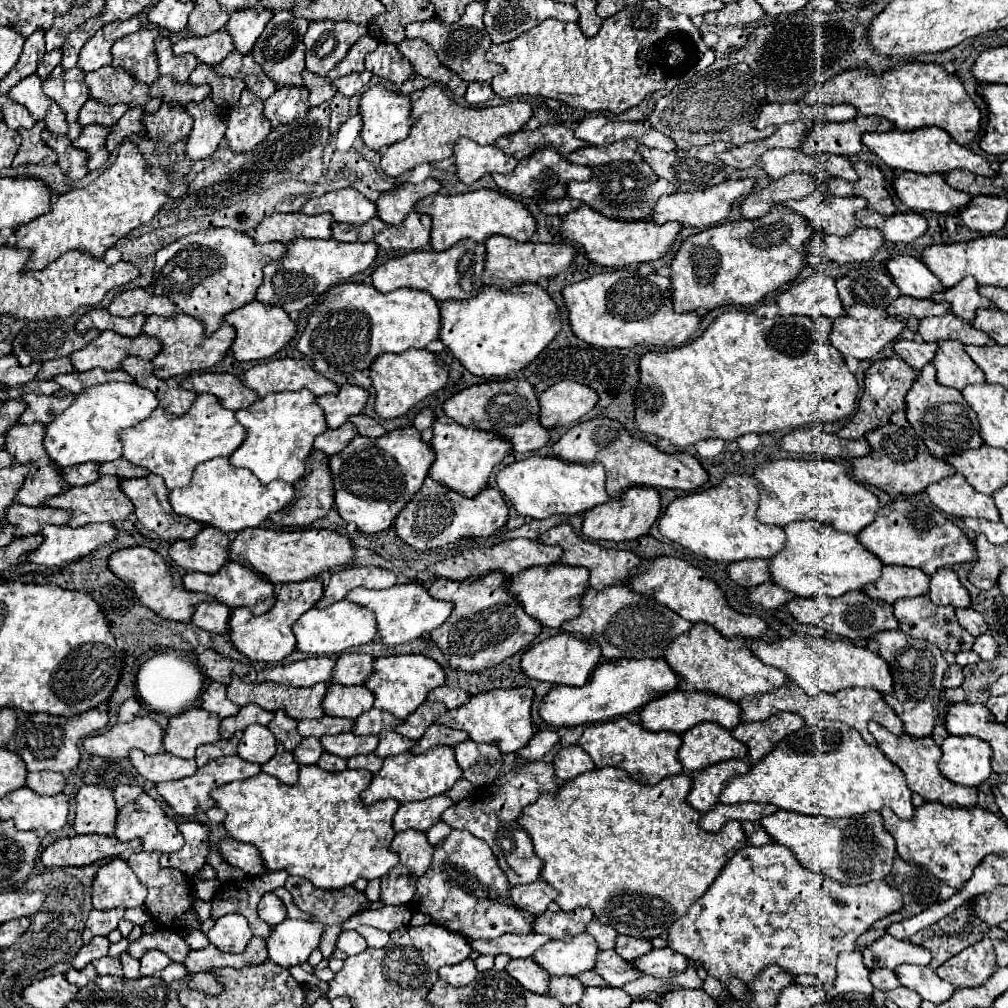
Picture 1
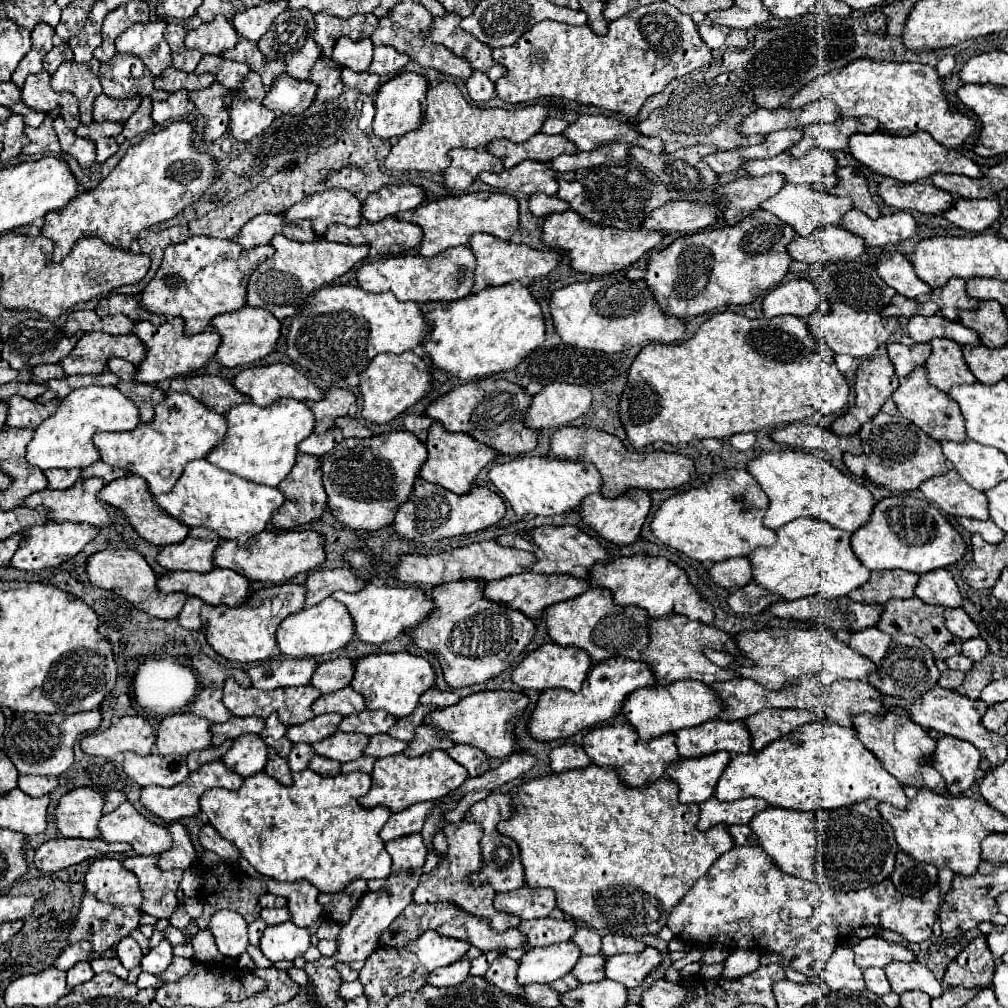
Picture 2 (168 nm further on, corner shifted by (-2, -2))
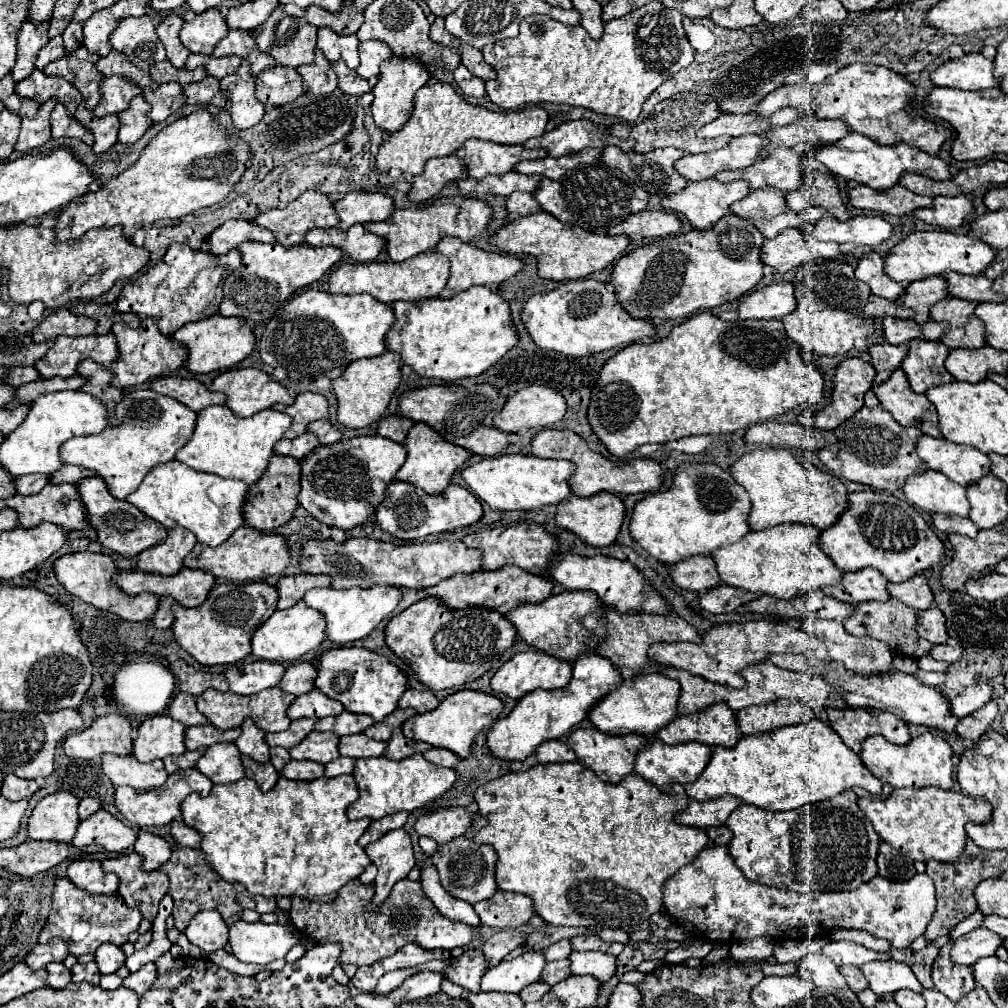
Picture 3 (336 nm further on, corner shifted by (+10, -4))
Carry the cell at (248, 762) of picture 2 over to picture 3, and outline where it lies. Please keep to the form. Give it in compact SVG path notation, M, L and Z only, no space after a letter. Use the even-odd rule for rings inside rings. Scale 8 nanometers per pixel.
M234 742L214 744L206 750L206 754L198 760L196 768L214 780L214 784L232 784L244 778L246 770L242 766L242 754L238 752Z

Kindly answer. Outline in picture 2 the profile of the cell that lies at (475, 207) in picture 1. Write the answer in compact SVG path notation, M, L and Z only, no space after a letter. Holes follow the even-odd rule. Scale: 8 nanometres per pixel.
M470 192L424 202L414 210L400 212L396 218L418 224L422 228L422 242L418 252L422 256L434 256L446 248L468 244L468 240L478 232L492 234L500 240L510 240L518 228L518 202L510 194L502 192Z

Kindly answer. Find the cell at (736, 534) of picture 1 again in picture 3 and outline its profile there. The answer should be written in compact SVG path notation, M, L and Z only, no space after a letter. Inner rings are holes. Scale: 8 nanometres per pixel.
M682 464L676 470L674 486L670 490L650 494L636 504L632 522L630 522L630 534L650 556L654 556L666 564L676 564L676 562L688 560L692 556L698 556L698 554L710 556L714 550L722 548L724 544L742 540L750 532L750 526L748 526L750 508L752 506L750 506L748 492L740 484L736 484L736 480L720 466L716 466L716 464Z

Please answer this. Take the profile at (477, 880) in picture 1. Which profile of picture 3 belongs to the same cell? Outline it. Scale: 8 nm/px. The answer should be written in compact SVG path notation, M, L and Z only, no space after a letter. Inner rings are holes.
M450 806L450 808L438 808L430 814L422 814L416 820L414 828L420 836L428 836L438 844L442 844L454 840L454 836L464 834L470 828L470 824L472 820L466 808Z

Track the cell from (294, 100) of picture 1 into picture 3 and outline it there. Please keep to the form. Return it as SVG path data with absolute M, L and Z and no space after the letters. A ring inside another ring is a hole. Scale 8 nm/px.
M272 66L262 70L260 76L256 76L256 98L262 104L284 106L294 102L302 94L304 94L304 80L292 68Z

